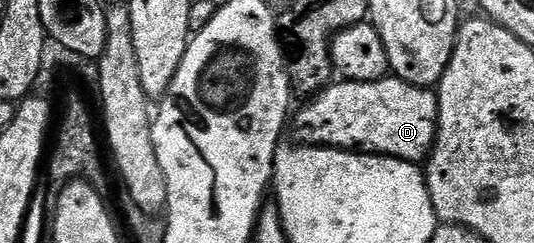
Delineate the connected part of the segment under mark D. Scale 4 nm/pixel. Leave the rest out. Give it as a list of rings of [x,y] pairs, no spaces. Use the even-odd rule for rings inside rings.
[[[388,77],[368,83],[335,81],[304,103],[307,104],[300,109],[299,116],[298,111],[294,116],[293,127],[295,123],[294,138],[308,147],[337,147],[341,151],[357,151],[365,155],[392,155],[394,159],[419,165],[430,156],[435,145],[435,128],[439,121],[436,92],[426,87],[415,87],[404,79]]]

